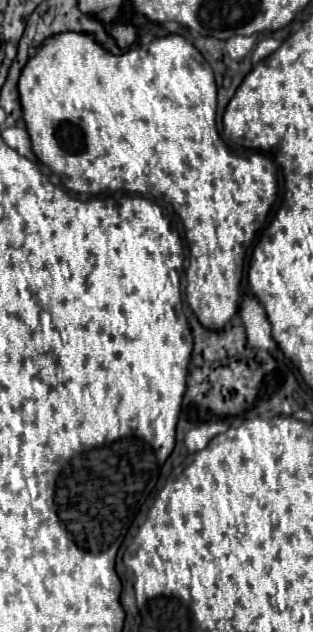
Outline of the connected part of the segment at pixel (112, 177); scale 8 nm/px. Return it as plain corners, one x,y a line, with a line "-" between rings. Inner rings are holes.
64,32
58,36
48,38
36,52
34,58
28,60
28,64
22,70
22,76
18,80
18,90
20,90
20,102
22,102
22,114
26,120
26,128
32,140
34,154
38,156
40,162
44,162
54,174
62,178
62,184
76,192
76,194
100,194
100,192
134,192
142,194
154,200
162,200
172,204
176,214
182,218
184,228
186,228
186,242
190,248
190,264
186,272
186,300
200,320
200,324
208,330
220,332
224,326
238,316
240,312
240,282
242,282
242,272
244,272
244,258
248,248
252,246
256,234
262,230
264,222
268,220
268,214
276,202
276,166
270,158
264,154
238,154
230,150
218,136
216,130
216,82
210,64
202,58
202,54
182,36
172,34
164,38
156,38
148,46
136,46
130,52
122,56
112,56
104,48
100,48
90,34
76,34
76,32

